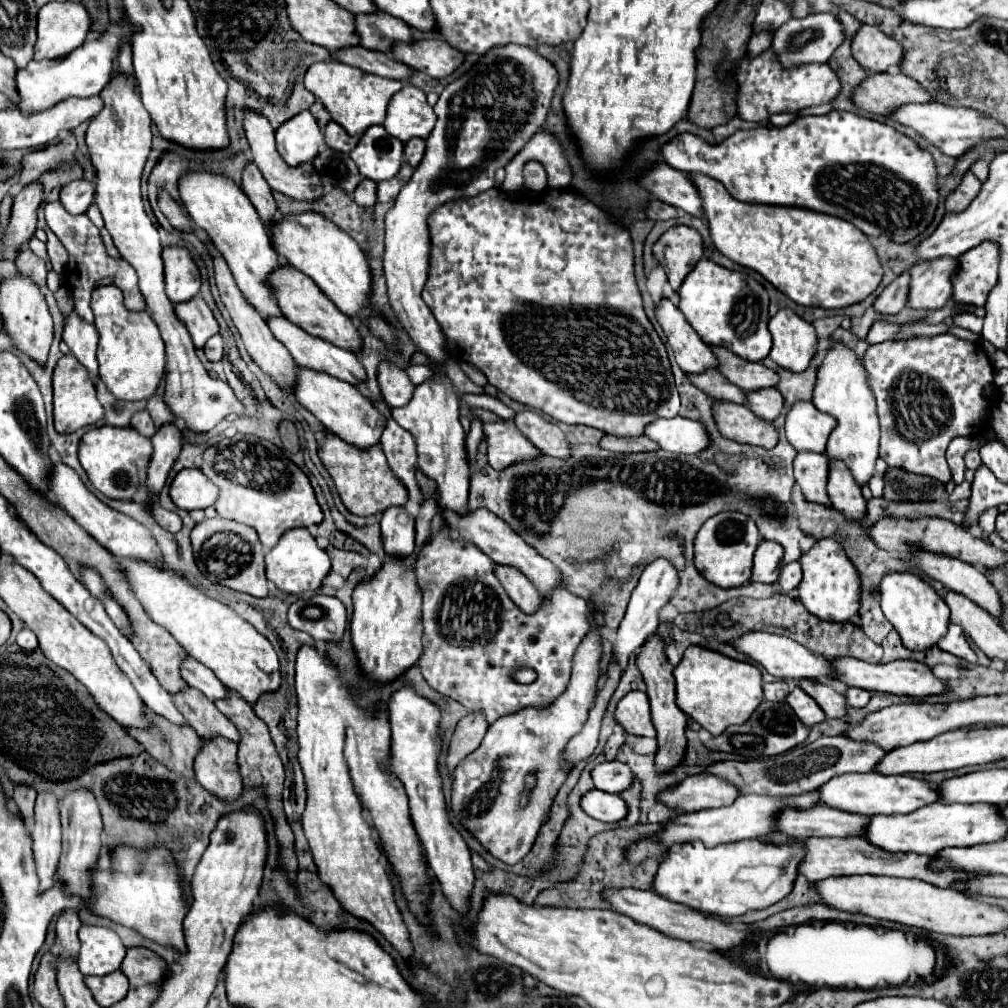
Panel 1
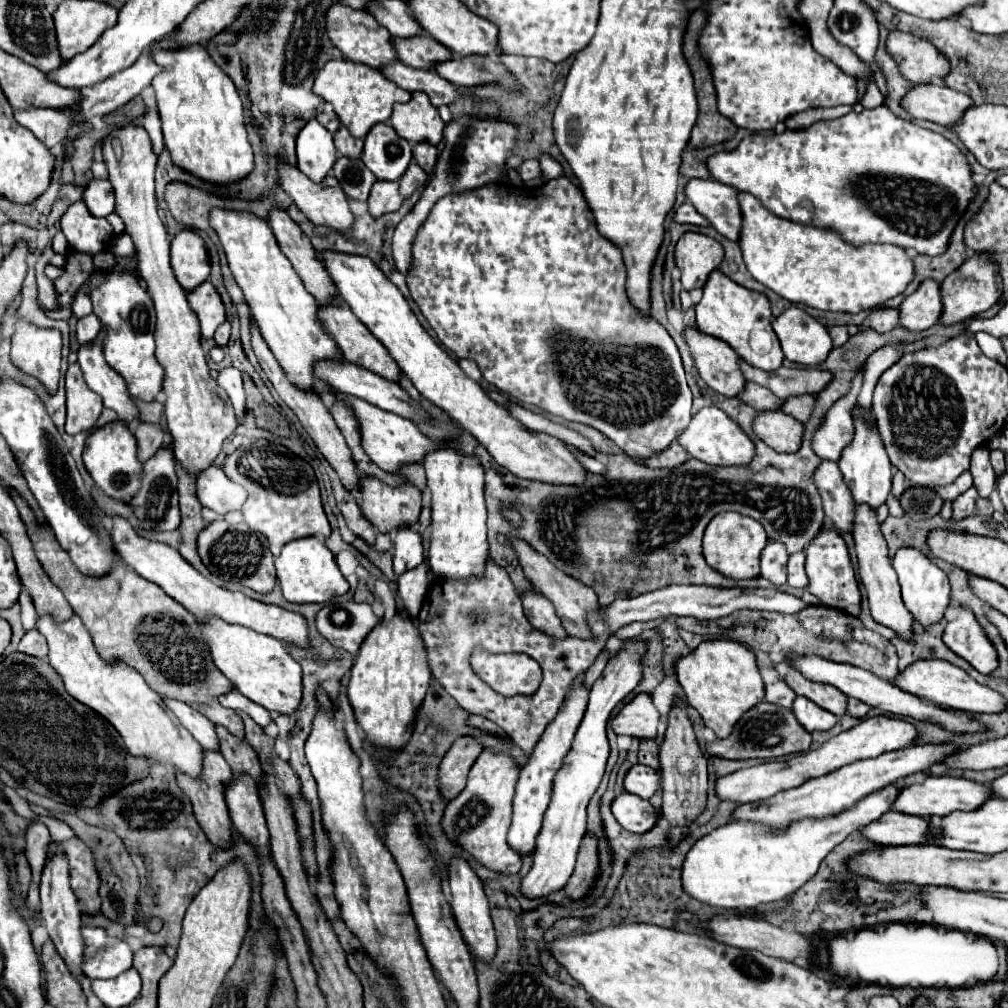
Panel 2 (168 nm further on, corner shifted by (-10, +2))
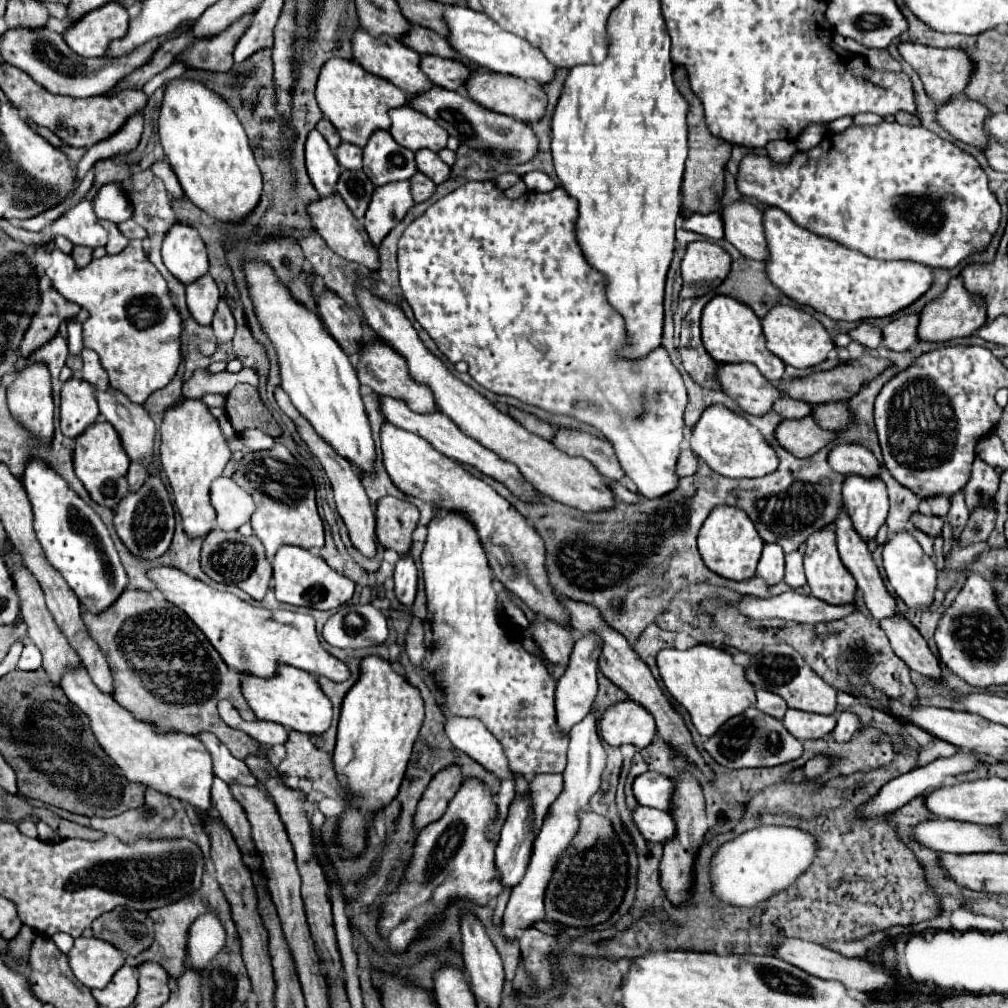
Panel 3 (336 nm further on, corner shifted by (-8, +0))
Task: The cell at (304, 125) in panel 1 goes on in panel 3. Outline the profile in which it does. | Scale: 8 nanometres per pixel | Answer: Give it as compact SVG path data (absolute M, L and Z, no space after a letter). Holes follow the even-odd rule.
M311 130L307 144L305 144L305 160L307 160L307 170L309 178L315 186L315 190L327 198L335 192L337 178L341 176L341 166L335 160L333 150L325 142L325 138L317 132Z

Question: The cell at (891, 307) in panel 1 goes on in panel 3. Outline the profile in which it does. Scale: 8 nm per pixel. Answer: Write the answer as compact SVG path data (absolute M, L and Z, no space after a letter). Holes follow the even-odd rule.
M863 322L855 330L851 330L849 332L849 338L853 342L859 342L865 348L879 348L881 346L881 330L877 326L867 324L867 322Z

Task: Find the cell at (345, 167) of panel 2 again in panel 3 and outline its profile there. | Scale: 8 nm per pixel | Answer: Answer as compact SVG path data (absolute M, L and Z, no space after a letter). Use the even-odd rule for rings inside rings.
M343 170L339 182L337 182L337 192L339 196L345 200L345 204L349 206L349 210L353 212L355 218L363 218L369 202L371 202L371 194L373 194L375 186L369 182L367 174L363 170Z

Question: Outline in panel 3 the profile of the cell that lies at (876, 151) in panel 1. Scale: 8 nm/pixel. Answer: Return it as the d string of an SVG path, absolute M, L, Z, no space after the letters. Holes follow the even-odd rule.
M881 122L877 126L851 126L841 134L829 134L819 146L815 146L813 150L807 152L797 152L791 162L785 164L773 164L767 156L759 156L755 152L749 152L741 164L739 164L739 176L737 176L737 188L743 196L755 196L759 202L765 202L769 206L781 208L783 212L787 212L801 228L807 228L819 236L837 240L849 248L855 248L871 258L879 258L879 260L909 260L909 262L917 262L917 264L925 264L929 268L955 268L959 262L963 262L965 258L969 258L973 252L983 252L989 244L993 234L999 228L999 220L1001 220L1001 206L995 198L993 192L989 192L989 178L983 172L983 168L979 166L979 162L963 152L959 146L951 144L949 140L939 138L937 134L929 132L923 126L901 126L897 122L889 124L889 122Z

